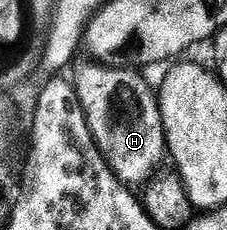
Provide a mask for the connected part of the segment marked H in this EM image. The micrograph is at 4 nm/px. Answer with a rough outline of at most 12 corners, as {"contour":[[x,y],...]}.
{"contour":[[84,65],[75,100],[118,180],[166,161],[157,94],[132,69]]}

